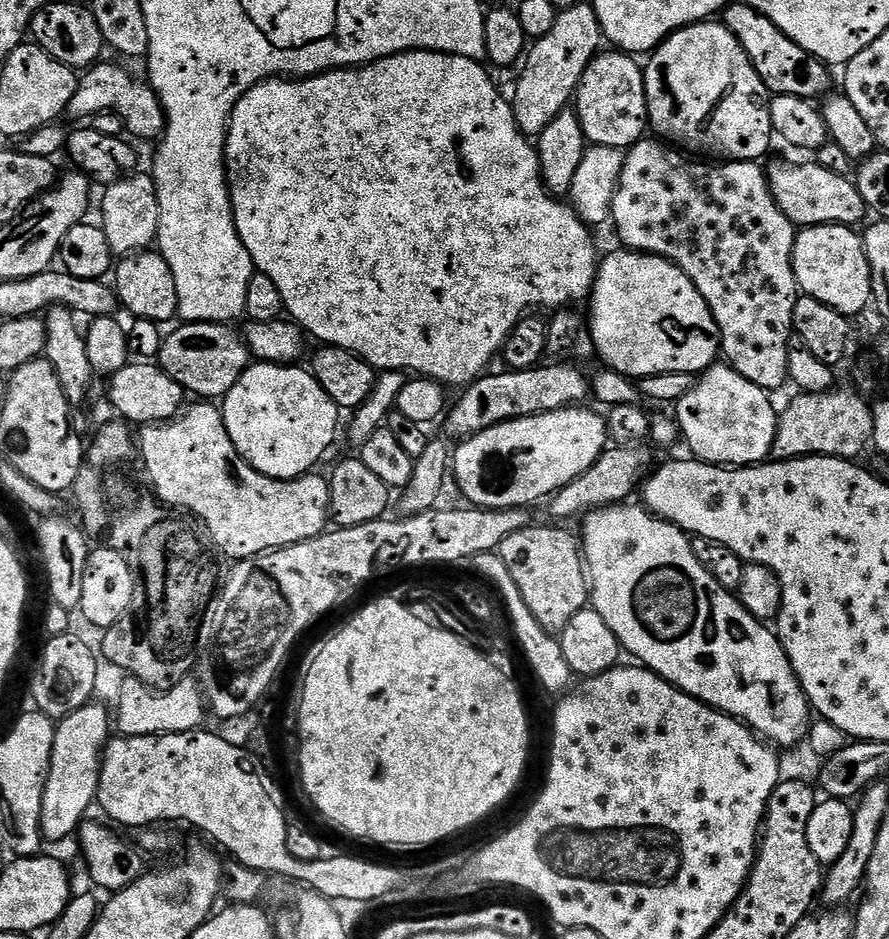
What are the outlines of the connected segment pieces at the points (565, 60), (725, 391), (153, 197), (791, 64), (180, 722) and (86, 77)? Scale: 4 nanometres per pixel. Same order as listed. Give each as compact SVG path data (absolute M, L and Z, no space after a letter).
M581 2L574 8L563 9L556 17L550 35L543 36L527 49L522 60L524 73L516 84L516 93L510 96L512 113L525 136L539 138L573 103L582 74L601 51L603 40L598 14L591 3Z
M717 362L711 368L707 368L705 372L699 373L698 379L693 383L689 392L682 399L676 401L674 405L674 419L679 427L683 443L688 443L688 448L693 457L697 460L703 460L705 464L719 464L721 466L731 466L733 468L747 468L754 464L765 463L773 455L776 446L776 434L778 431L778 408L772 405L772 400L765 389L760 388L754 382L750 382L746 378L742 378L742 374L738 374L732 369L731 364L727 362Z
M140 175L127 176L126 179L107 185L103 189L99 219L106 234L106 242L110 242L113 257L116 258L135 256L138 252L151 249L160 234L156 182L151 175Z
M747 2L729 3L722 13L722 23L728 27L730 34L734 34L734 38L738 38L742 50L746 50L754 70L758 70L758 78L762 78L769 93L777 97L780 95L811 99L820 95L823 97L830 90L827 65L820 60L814 60L806 50L802 50L802 46L786 38L786 34L782 34L782 30L778 30L778 26L770 22L770 18L751 8Z
M125 675L120 684L120 701L114 708L114 724L121 736L154 736L165 732L194 732L206 716L206 700L200 697L200 688L192 678L183 680L168 692L147 688L138 678Z
M97 62L79 77L76 93L68 103L67 119L88 122L98 115L112 113L124 123L129 137L137 136L140 140L159 141L168 126L168 119L164 116L164 107L158 94L147 79L131 76L124 68L116 64Z

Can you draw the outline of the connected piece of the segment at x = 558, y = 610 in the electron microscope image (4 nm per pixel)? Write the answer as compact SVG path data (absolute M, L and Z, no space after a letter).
M535 526L523 528L522 530L518 530L514 534L510 534L510 538L503 540L498 549L499 556L506 564L506 568L509 570L509 574L513 578L514 582L517 583L518 590L521 592L521 597L524 599L526 606L529 607L530 613L534 616L537 622L540 623L541 626L551 634L559 634L564 632L570 620L574 618L574 614L578 614L583 610L583 608L589 607L590 604L590 576L586 571L586 561L582 555L581 541L577 539L577 537L575 540L575 538L572 537L566 529L564 529L567 527L556 527L560 528L535 528Z

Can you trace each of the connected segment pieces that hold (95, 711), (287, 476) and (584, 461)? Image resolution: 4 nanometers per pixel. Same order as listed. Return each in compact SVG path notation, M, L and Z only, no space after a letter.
M93 702L80 707L57 723L51 768L44 787L41 837L48 843L62 842L79 831L87 810L97 801L100 789L100 766L104 750L111 739L111 713Z
M249 363L248 368L234 382L234 386L223 397L222 411L224 425L240 451L241 458L254 470L266 474L275 480L297 480L300 476L309 475L312 468L328 452L328 447L336 440L336 431L340 428L342 410L326 394L326 390L313 378L311 371L304 366L286 364Z
M573 406L571 408L563 408L562 410L554 410L546 414L538 414L537 416L527 416L526 418L518 418L517 420L507 420L505 424L494 426L490 430L482 430L471 439L463 441L459 445L460 449L455 449L454 452L454 476L456 472L456 480L460 483L460 492L465 496L469 505L478 508L487 508L495 510L497 508L523 508L527 509L528 504L536 504L540 499L551 497L553 494L566 487L570 482L574 482L574 478L578 478L582 474L586 474L601 456L604 455L606 449L609 447L610 437L608 434L608 421L603 415L600 416L596 412L591 412L588 406Z

